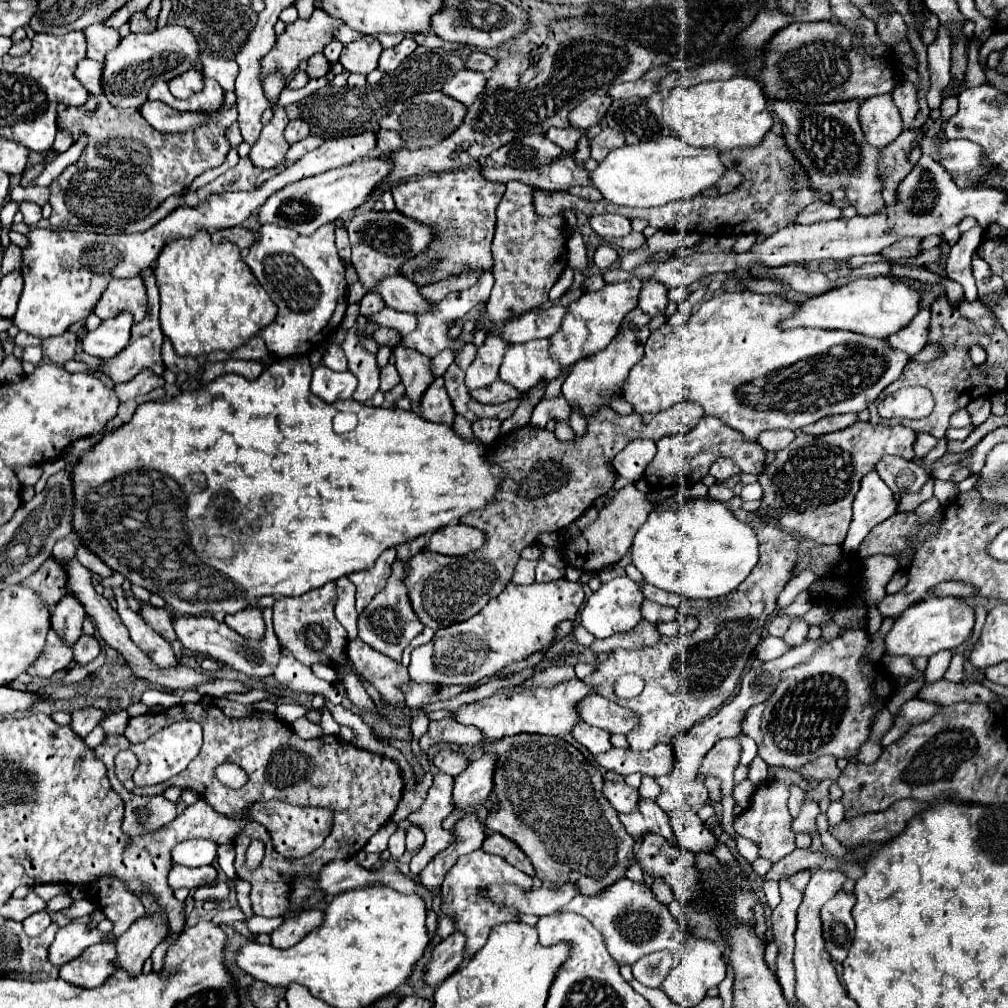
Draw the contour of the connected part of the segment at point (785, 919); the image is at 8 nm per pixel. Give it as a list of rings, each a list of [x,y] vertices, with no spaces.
[[[790,876],[780,878],[780,894],[782,902],[772,910],[772,932],[774,942],[778,944],[778,958],[776,958],[776,978],[784,990],[784,996],[790,1006],[796,1004],[794,996],[794,932],[796,932],[796,910],[802,902],[802,892],[798,892],[790,884]]]

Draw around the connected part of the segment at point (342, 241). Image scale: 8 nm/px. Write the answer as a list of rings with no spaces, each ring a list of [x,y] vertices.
[[[344,226],[336,228],[336,248],[338,248],[342,262],[348,264],[350,262],[350,244],[348,244],[348,232]]]

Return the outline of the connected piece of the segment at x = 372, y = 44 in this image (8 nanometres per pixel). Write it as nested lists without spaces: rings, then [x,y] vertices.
[[[366,36],[358,42],[344,46],[342,56],[340,56],[340,64],[344,68],[348,68],[350,72],[370,74],[378,66],[380,52],[382,52],[382,46],[378,44],[378,40],[374,36]]]

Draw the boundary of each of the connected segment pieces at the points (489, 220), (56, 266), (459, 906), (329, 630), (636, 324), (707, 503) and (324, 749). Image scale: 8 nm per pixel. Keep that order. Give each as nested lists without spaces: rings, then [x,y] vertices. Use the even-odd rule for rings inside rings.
[[[478,166],[432,174],[416,180],[400,182],[392,188],[396,210],[420,220],[424,224],[432,224],[444,234],[438,234],[428,252],[408,260],[404,264],[404,276],[416,282],[418,286],[426,286],[436,280],[444,280],[454,276],[454,272],[462,272],[464,268],[492,268],[490,244],[492,232],[496,228],[496,208],[504,194],[504,184],[494,184],[478,176]]]
[[[360,132],[352,136],[332,138],[326,140],[320,148],[308,152],[292,166],[286,166],[286,170],[268,182],[264,182],[254,192],[224,192],[224,194],[212,194],[206,200],[202,200],[196,206],[178,206],[174,212],[170,212],[164,220],[160,220],[156,226],[148,228],[140,234],[116,234],[116,236],[104,236],[94,232],[80,232],[80,230],[48,230],[48,228],[36,228],[28,234],[30,248],[24,248],[22,252],[22,274],[24,274],[24,290],[18,302],[18,312],[14,316],[14,324],[44,340],[52,336],[64,334],[74,322],[86,320],[86,316],[94,310],[98,298],[106,290],[108,282],[116,278],[132,278],[138,276],[144,268],[156,262],[162,248],[176,240],[176,238],[190,238],[196,232],[214,232],[220,228],[232,228],[242,224],[252,212],[256,212],[268,196],[284,188],[286,184],[292,184],[296,180],[316,176],[322,172],[328,172],[332,168],[348,166],[358,160],[366,160],[368,152],[376,146],[376,132]]]
[[[474,850],[456,860],[454,868],[448,870],[441,885],[441,911],[447,916],[452,916],[456,922],[456,930],[462,930],[468,936],[468,958],[472,958],[486,944],[488,934],[494,926],[516,920],[516,914],[518,914],[518,912],[512,912],[510,908],[496,906],[496,904],[488,902],[486,898],[478,896],[478,890],[486,888],[490,884],[518,884],[522,888],[530,888],[532,878],[528,874],[520,872],[518,868],[514,868],[512,864],[508,864],[506,860],[502,860],[500,856],[494,856],[494,854],[488,854],[482,850]]]
[[[328,582],[318,590],[310,590],[296,598],[278,598],[274,604],[274,632],[282,644],[298,662],[304,666],[312,666],[316,662],[328,666],[344,666],[348,660],[344,656],[344,648],[348,644],[346,630],[334,616],[336,604],[336,586]]]
[[[634,308],[622,320],[618,334],[608,344],[608,348],[600,350],[596,356],[578,360],[572,366],[572,372],[568,374],[568,378],[562,384],[562,394],[570,402],[570,406],[574,410],[578,410],[586,420],[592,418],[600,408],[610,406],[610,402],[616,396],[622,396],[622,386],[628,378],[628,372],[640,360],[640,356],[644,356],[644,344],[650,336],[648,322],[650,322],[650,316],[644,316],[644,312],[640,312],[640,308]]]
[[[696,498],[682,504],[664,502],[654,506],[648,520],[638,528],[632,540],[632,564],[642,572],[644,582],[666,592],[676,592],[692,600],[714,600],[738,588],[758,562],[758,538],[750,524],[740,522],[734,514],[716,500]]]
[[[196,702],[196,704],[178,704],[174,708],[162,710],[160,714],[144,714],[144,716],[136,716],[130,718],[124,736],[134,742],[134,738],[150,738],[152,734],[156,734],[160,730],[160,720],[166,720],[170,724],[170,720],[196,720],[200,722],[200,726],[204,728],[204,744],[200,754],[190,762],[190,766],[180,772],[178,776],[174,776],[172,780],[160,784],[160,786],[148,786],[136,789],[134,794],[160,794],[162,790],[166,790],[166,786],[178,786],[178,788],[194,788],[206,802],[210,802],[216,812],[220,814],[228,814],[228,816],[242,816],[246,812],[246,808],[256,802],[256,800],[288,800],[288,804],[294,806],[314,806],[314,808],[326,808],[332,810],[332,830],[326,836],[324,844],[320,848],[316,848],[312,854],[304,856],[304,858],[284,858],[282,854],[278,854],[274,850],[272,838],[268,834],[266,828],[258,822],[248,824],[234,840],[236,844],[236,876],[240,880],[248,880],[252,884],[250,890],[250,900],[252,900],[252,908],[258,916],[280,916],[286,914],[288,910],[292,910],[292,906],[288,904],[288,880],[296,874],[300,876],[316,876],[316,872],[320,872],[320,868],[328,862],[328,860],[336,860],[336,858],[352,858],[356,852],[360,852],[366,842],[370,840],[370,836],[390,820],[392,812],[396,810],[396,804],[400,802],[400,790],[404,788],[402,780],[400,780],[400,768],[396,768],[396,762],[388,760],[386,756],[374,754],[374,752],[364,752],[356,746],[352,746],[350,742],[340,740],[338,736],[326,736],[326,738],[316,738],[316,740],[300,740],[296,736],[296,732],[292,732],[292,728],[282,722],[280,718],[276,718],[276,714],[254,714],[254,716],[246,716],[246,718],[230,718],[226,716],[218,706],[210,704],[210,702]],[[224,762],[234,762],[240,768],[244,768],[248,772],[248,782],[240,788],[240,790],[232,790],[228,786],[224,786],[218,778],[216,778],[216,768]],[[260,838],[266,844],[266,856],[260,864],[258,870],[250,872],[244,866],[244,852],[246,846],[254,840]]]

